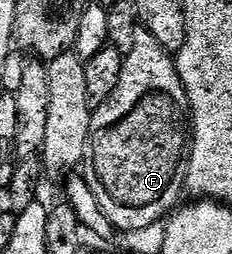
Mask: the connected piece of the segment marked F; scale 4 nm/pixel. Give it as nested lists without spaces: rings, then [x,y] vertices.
[[[142,29],[136,34],[134,49],[124,56],[122,78],[114,93],[110,93],[110,97],[106,97],[106,101],[93,110],[92,136],[88,139],[86,178],[94,197],[98,197],[102,213],[106,213],[117,232],[146,229],[146,225],[159,223],[181,202],[180,194],[183,196],[186,191],[186,156],[189,151],[188,94],[178,77],[175,58],[162,49],[158,41],[154,41],[150,32]]]

